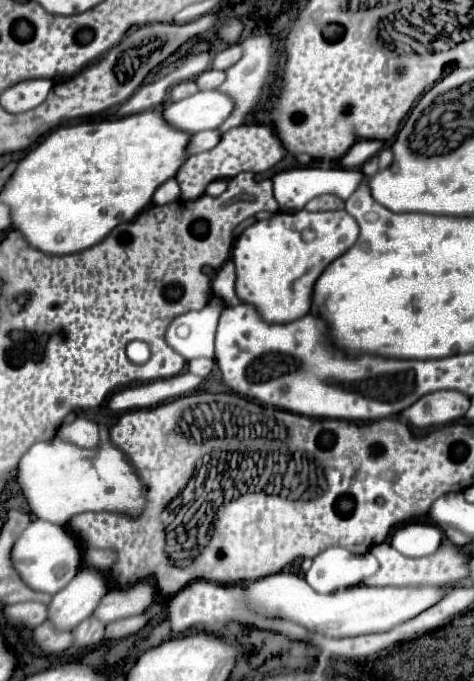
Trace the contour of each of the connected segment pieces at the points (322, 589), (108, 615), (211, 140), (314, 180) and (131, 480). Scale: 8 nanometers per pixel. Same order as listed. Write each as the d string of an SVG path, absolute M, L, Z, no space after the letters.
M329 547L313 559L305 579L317 593L333 593L359 585L379 569L371 553L355 555L343 547Z
M149 581L137 583L127 589L113 589L109 595L105 595L105 599L95 609L93 615L99 617L99 621L103 623L113 623L123 617L145 613L155 601L155 597L157 589Z
M213 129L213 131L199 131L191 137L191 143L189 143L189 155L195 155L195 153L201 153L201 151L209 151L213 149L217 143L221 141L221 131Z
M297 168L277 173L273 177L273 192L281 211L295 213L319 195L337 195L339 199L347 201L363 179L364 174L361 171L351 169Z
M101 425L99 443L91 449L81 449L59 437L35 443L19 461L19 483L31 511L39 519L57 525L67 525L73 515L85 511L109 511L137 519L147 503L145 485L137 469L129 457L111 443L107 425Z

